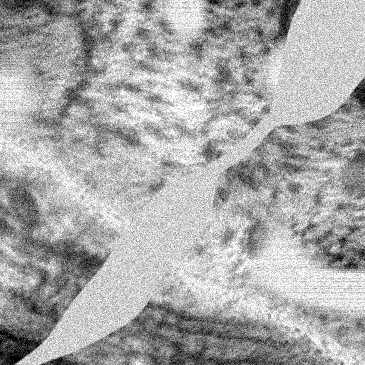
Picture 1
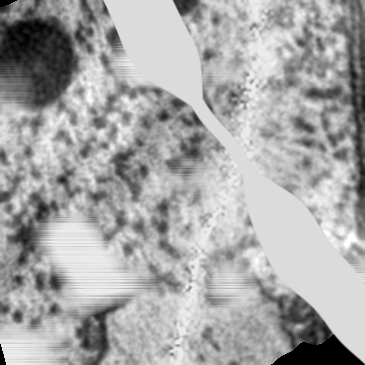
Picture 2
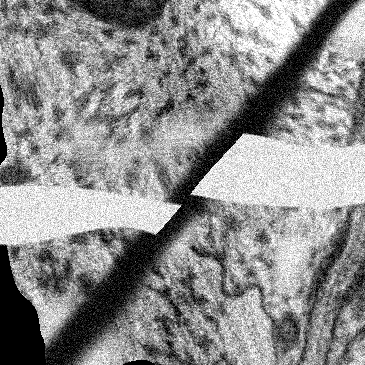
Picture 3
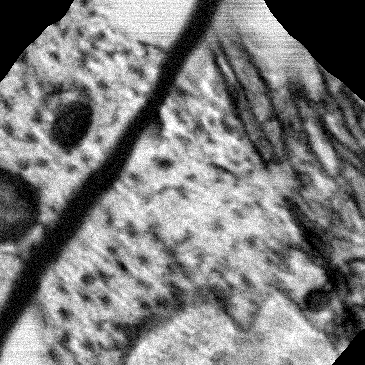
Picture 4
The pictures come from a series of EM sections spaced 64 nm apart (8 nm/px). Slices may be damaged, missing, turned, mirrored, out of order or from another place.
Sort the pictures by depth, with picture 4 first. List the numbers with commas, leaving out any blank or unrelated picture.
4, 1, 2, 3

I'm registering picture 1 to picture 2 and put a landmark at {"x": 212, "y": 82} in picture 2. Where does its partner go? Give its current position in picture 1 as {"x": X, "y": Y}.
{"x": 274, "y": 196}

